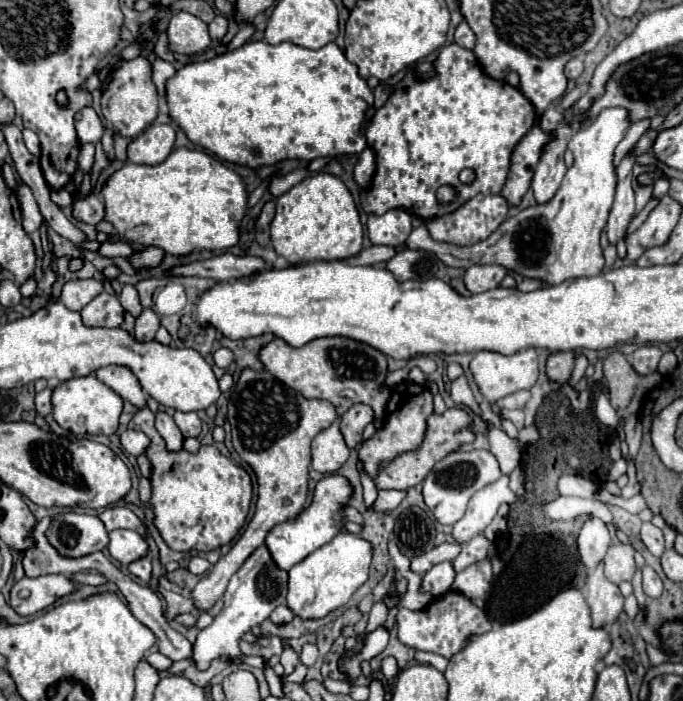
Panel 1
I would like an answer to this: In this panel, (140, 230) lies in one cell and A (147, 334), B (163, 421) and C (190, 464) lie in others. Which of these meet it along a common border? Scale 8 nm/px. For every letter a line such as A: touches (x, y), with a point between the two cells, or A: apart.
A: apart
B: apart
C: apart

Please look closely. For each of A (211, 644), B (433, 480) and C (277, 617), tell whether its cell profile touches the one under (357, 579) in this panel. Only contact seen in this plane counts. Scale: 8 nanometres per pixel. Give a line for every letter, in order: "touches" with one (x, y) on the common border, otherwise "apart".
A: touches (286, 587)
B: apart
C: touches (290, 609)

